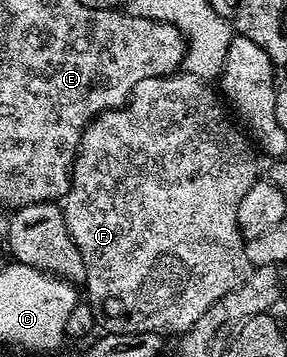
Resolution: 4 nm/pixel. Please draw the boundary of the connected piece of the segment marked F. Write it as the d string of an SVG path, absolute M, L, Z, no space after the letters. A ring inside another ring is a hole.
M175 72L167 74L164 78L140 80L126 105L99 114L82 133L82 143L78 145L78 155L74 158L73 167L68 175L68 189L61 207L64 220L68 224L68 232L76 248L80 248L80 256L84 260L86 269L84 289L87 294L85 297L90 307L94 309L97 325L103 331L112 334L161 332L166 336L169 334L181 336L192 328L192 324L196 324L196 320L200 320L200 316L204 316L204 312L208 312L208 308L212 308L212 304L216 304L233 290L239 290L250 279L252 267L248 260L246 242L238 227L238 209L240 200L244 200L248 188L252 188L252 184L260 178L258 162L254 159L255 147L251 139L232 121L219 95L217 93L214 95L206 86L209 85L203 79L189 72Z

